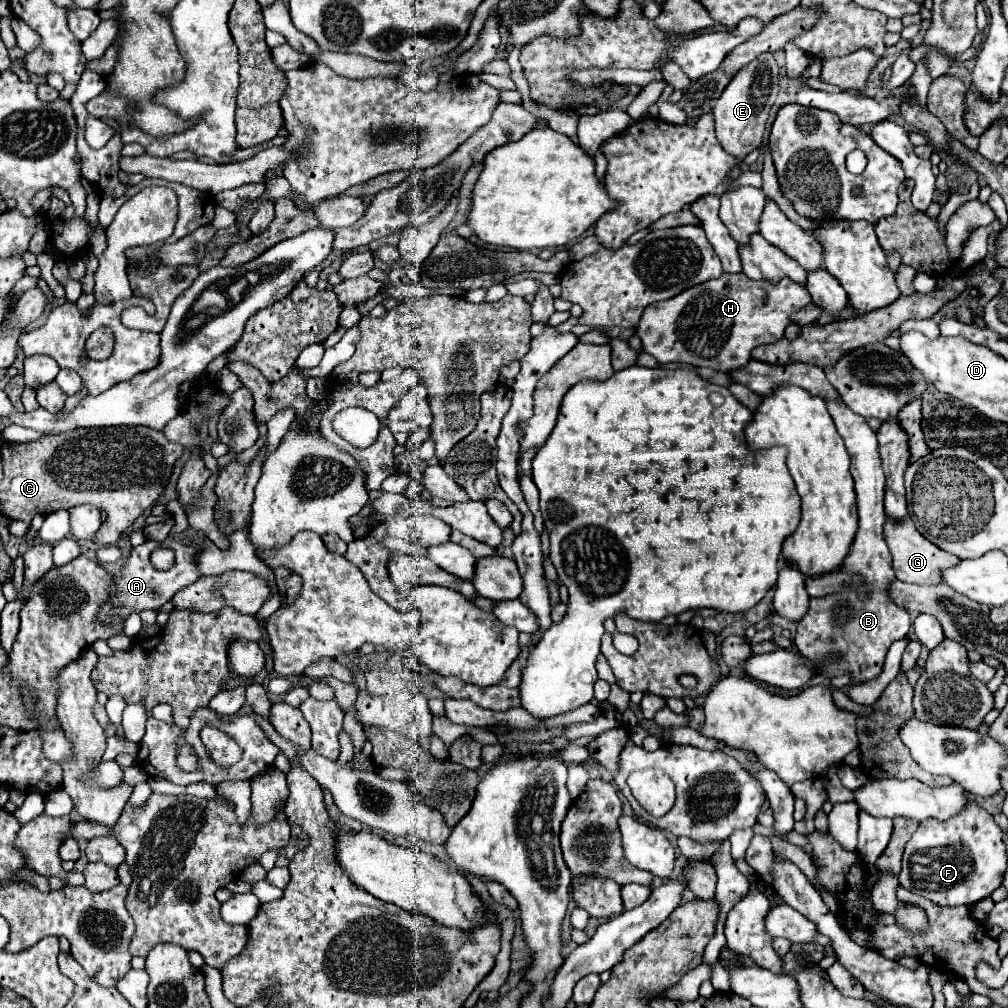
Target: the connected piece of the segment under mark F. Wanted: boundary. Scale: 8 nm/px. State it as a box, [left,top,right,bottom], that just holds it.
[900,799,1006,905]

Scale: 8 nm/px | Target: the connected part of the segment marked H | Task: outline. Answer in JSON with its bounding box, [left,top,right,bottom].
[636,273,812,371]

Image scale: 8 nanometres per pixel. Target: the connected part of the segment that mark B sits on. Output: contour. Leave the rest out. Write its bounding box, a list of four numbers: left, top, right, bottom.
[794,399,912,683]

